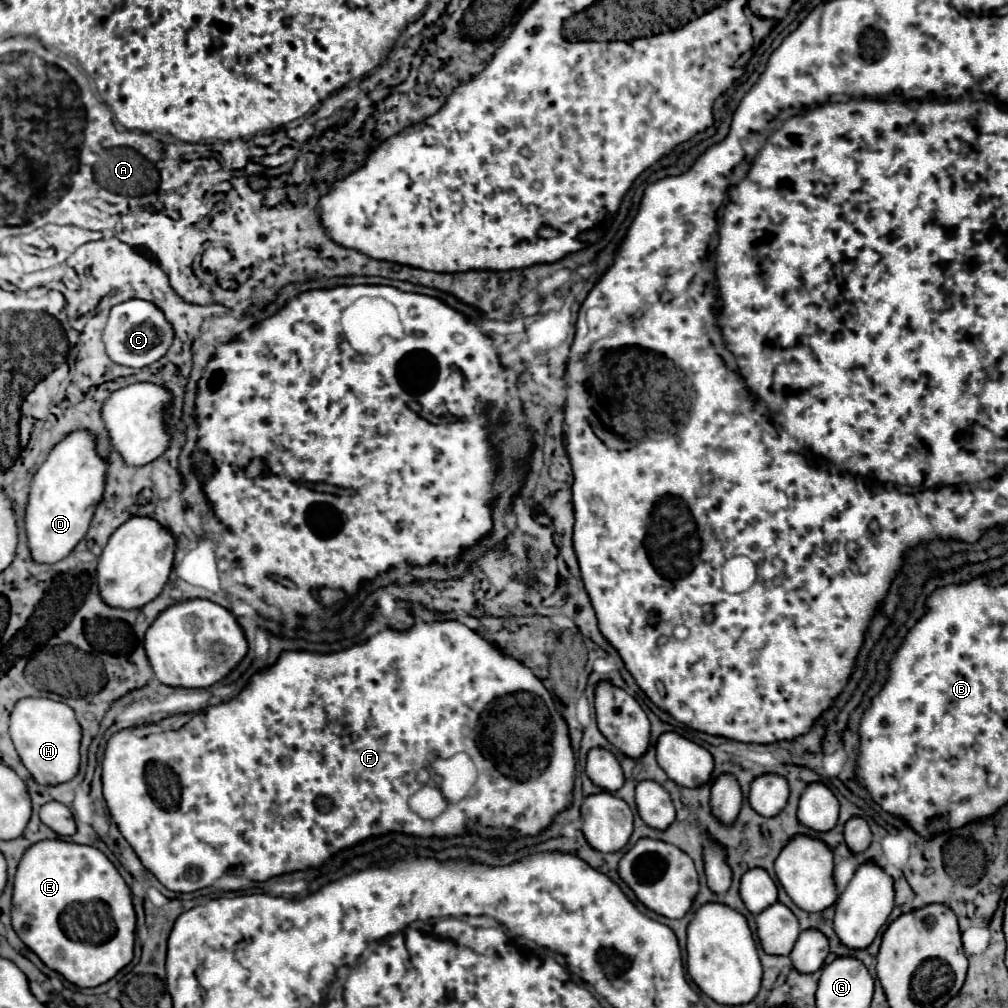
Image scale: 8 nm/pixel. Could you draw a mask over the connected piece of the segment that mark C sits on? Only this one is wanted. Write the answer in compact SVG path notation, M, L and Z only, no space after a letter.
M126 300L110 308L106 326L102 330L102 342L106 346L106 354L114 364L130 366L130 368L144 368L156 360L160 360L168 346L172 344L172 326L168 326L162 310L146 300Z

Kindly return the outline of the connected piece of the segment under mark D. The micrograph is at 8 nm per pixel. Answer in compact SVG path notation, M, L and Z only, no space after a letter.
M84 430L72 432L52 448L32 478L24 512L24 530L34 562L54 564L66 558L84 538L100 494L104 492L104 470L106 462L96 454L94 436Z

